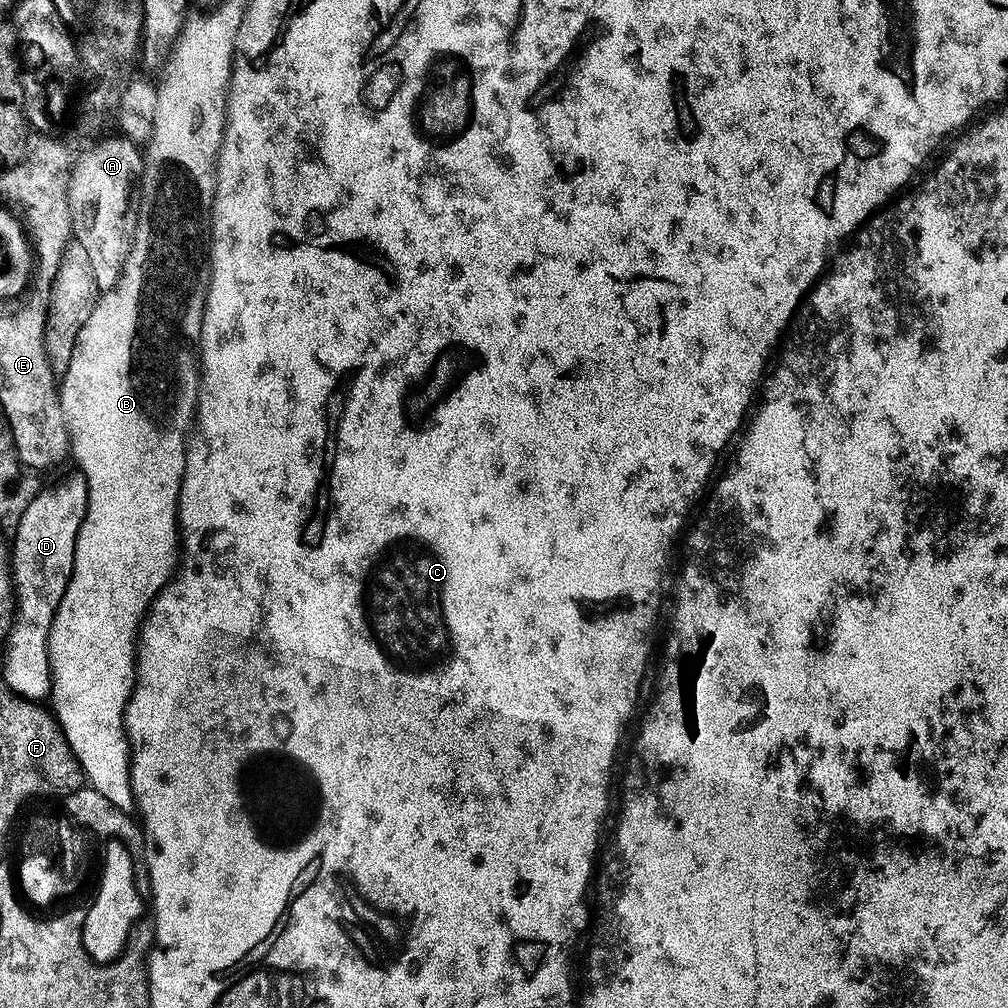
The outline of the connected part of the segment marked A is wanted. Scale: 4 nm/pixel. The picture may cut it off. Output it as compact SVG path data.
M120 134L109 136L73 161L67 188L72 235L85 247L93 263L95 282L102 292L116 287L133 244L139 212L138 187L143 176L143 153L137 143Z

